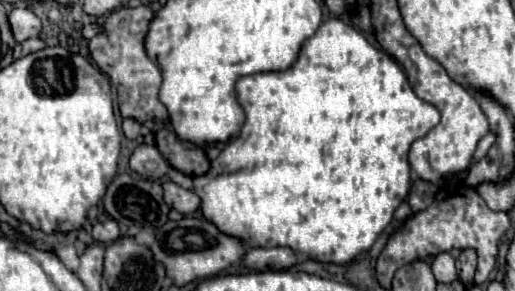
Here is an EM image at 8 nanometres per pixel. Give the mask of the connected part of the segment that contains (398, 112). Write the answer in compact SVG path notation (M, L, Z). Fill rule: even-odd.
M338 18L324 22L316 30L316 34L304 42L294 66L290 66L284 72L262 72L262 74L242 76L236 82L236 94L238 94L238 102L242 104L242 108L246 112L246 122L240 130L240 136L236 140L232 140L224 152L220 152L220 156L214 160L212 168L204 176L196 178L194 192L202 200L200 208L202 208L204 218L208 218L212 224L216 224L216 228L220 232L234 236L252 248L288 246L296 254L304 254L312 260L326 262L326 264L348 264L360 252L368 250L376 242L376 238L386 230L386 226L394 218L394 210L400 206L400 202L408 196L408 190L410 190L410 164L408 164L410 144L414 140L426 136L440 122L438 110L432 104L420 100L412 92L412 88L410 88L402 68L396 64L396 60L390 54L386 54L384 50L374 48L354 26L350 26Z

